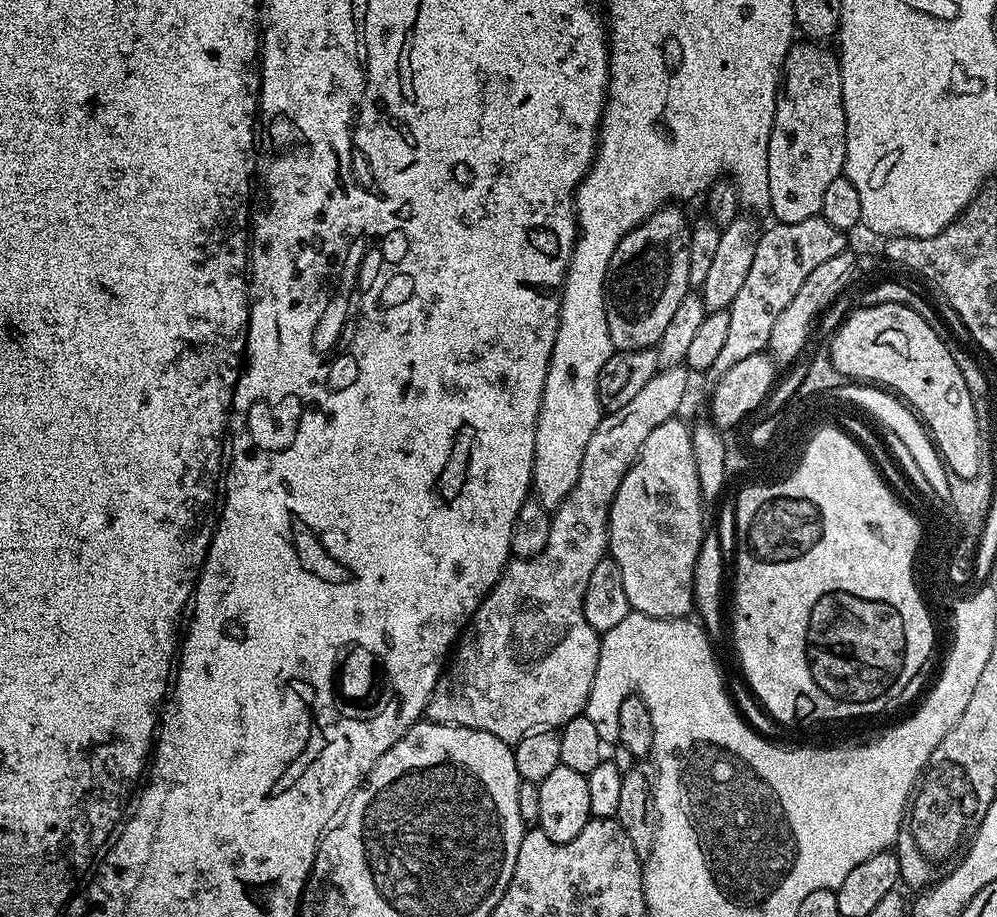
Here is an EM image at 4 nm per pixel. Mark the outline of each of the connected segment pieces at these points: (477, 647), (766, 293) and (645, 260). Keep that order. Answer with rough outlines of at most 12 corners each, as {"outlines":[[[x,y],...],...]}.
{"outlines":[[[689,369],[601,415],[546,550],[509,559],[426,702],[515,745],[588,704],[608,506]],[[821,215],[760,233],[711,371],[765,351],[782,310],[849,237]],[[650,214],[610,258],[617,352],[655,348],[690,292],[691,227]]]}

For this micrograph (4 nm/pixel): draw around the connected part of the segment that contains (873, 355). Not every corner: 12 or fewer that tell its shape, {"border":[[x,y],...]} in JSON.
{"border":[[905,304],[830,340],[852,382],[897,384],[947,470],[979,472],[978,419],[944,341]]}

